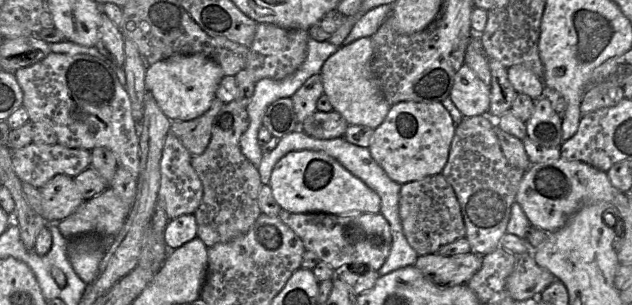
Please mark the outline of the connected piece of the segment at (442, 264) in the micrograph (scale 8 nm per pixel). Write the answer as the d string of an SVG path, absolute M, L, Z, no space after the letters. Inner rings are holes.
M469 252L457 256L442 256L437 253L418 256L414 266L441 285L467 284L482 266L484 255Z

